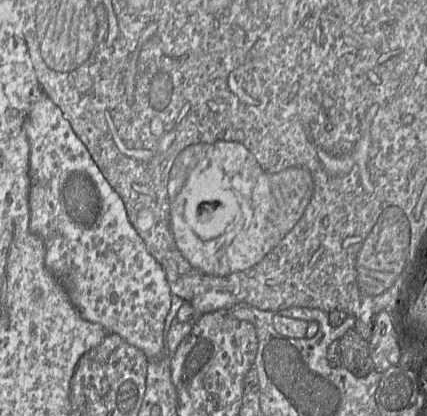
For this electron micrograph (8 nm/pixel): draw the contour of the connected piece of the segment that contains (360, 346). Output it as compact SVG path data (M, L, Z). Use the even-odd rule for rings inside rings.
M349 329L340 339L342 366L357 377L364 377L374 369L370 356L369 340L363 339L354 329Z

